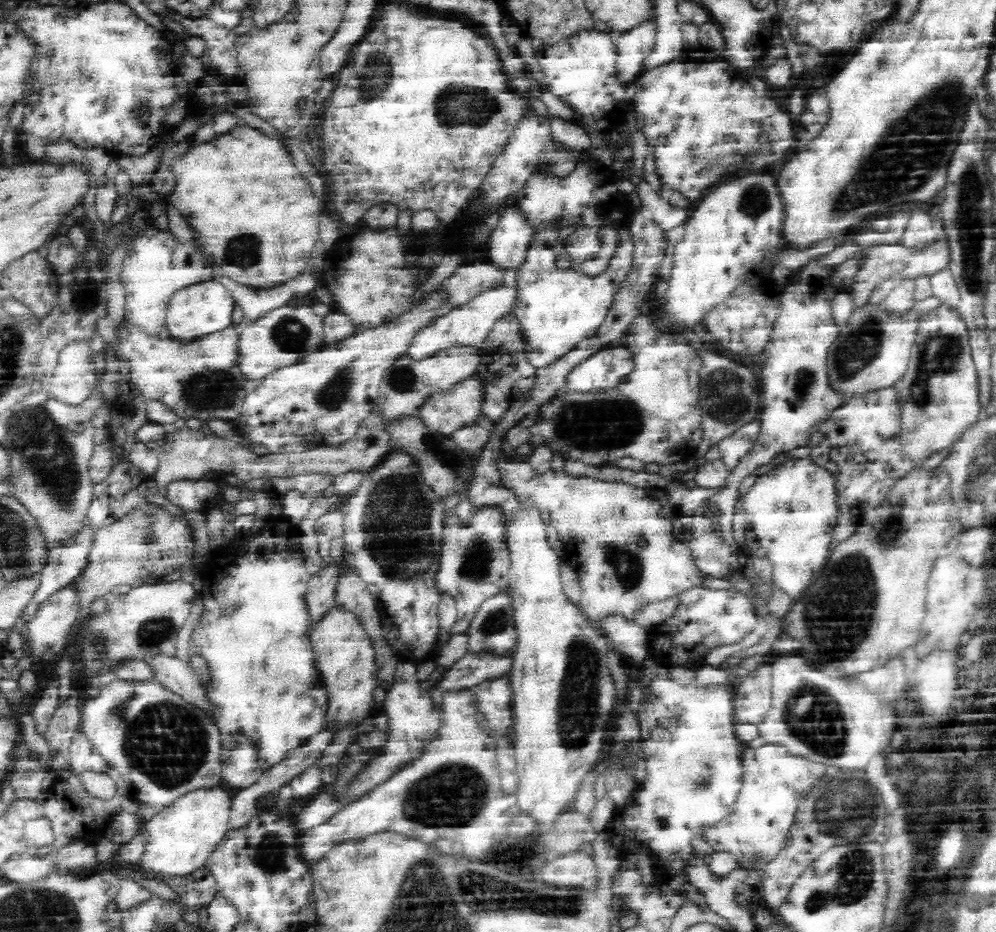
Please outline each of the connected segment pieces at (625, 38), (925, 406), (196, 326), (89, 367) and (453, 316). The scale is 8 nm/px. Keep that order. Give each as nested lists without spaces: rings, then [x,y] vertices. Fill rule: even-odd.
[[[649,21],[624,33],[612,32],[611,38],[616,44],[615,78],[626,87],[644,73],[642,64],[655,42],[653,24]]]
[[[941,304],[917,314],[908,368],[892,386],[901,412],[900,440],[913,466],[934,452],[952,446],[974,425],[980,413],[976,368],[972,360],[966,325],[957,309]]]
[[[200,282],[192,284],[184,290],[179,290],[172,295],[168,303],[166,315],[166,326],[170,330],[170,338],[184,338],[184,340],[194,340],[200,336],[214,334],[218,330],[224,330],[232,324],[232,310],[235,306],[232,296],[220,282]]]
[[[71,342],[59,354],[50,392],[68,406],[80,406],[97,389],[98,375],[88,343]]]
[[[510,280],[476,293],[476,296],[473,296],[468,302],[456,310],[437,316],[429,325],[412,336],[406,354],[420,360],[444,353],[453,346],[477,346],[480,348],[496,320],[500,316],[504,316],[506,312],[512,312],[514,296],[516,296],[515,286]]]

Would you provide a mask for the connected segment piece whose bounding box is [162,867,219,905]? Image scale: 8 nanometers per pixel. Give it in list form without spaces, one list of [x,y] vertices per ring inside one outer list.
[[[206,867],[195,870],[188,877],[162,881],[176,889],[190,904],[196,904],[198,900],[210,904],[210,900],[219,892],[214,876]]]

